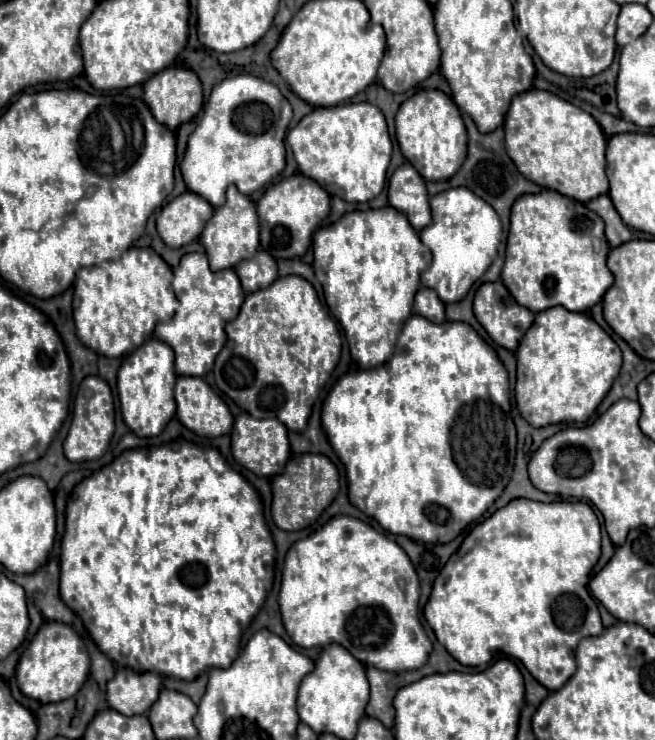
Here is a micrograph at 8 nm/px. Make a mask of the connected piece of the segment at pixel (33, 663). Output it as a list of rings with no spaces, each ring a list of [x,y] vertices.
[[[48,620],[44,622],[44,626],[40,626],[28,650],[22,654],[16,668],[16,680],[26,696],[48,704],[74,696],[86,682],[88,672],[90,672],[90,656],[88,650],[84,648],[84,640],[74,632],[72,626]]]

